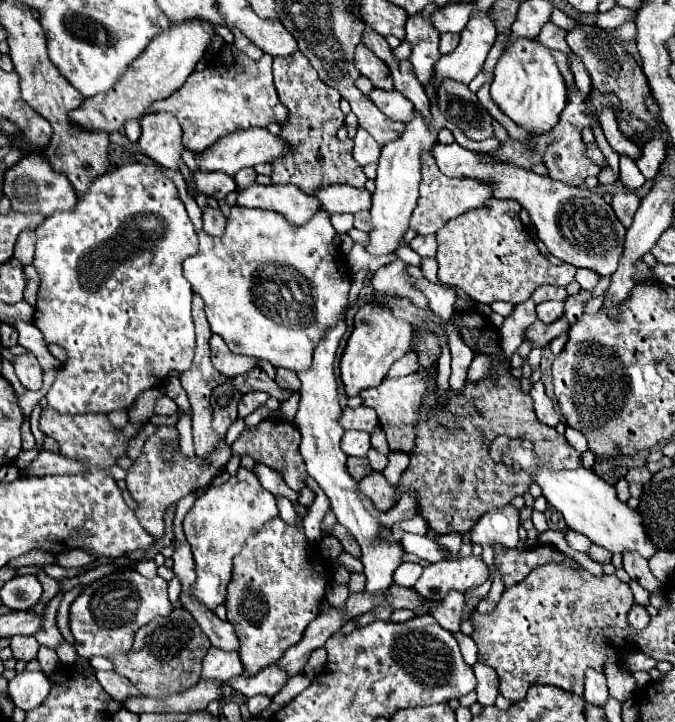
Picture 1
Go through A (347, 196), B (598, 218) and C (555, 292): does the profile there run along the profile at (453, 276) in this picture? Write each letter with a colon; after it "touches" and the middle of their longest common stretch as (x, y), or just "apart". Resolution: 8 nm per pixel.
A: apart
B: touches (509, 198)
C: touches (547, 284)

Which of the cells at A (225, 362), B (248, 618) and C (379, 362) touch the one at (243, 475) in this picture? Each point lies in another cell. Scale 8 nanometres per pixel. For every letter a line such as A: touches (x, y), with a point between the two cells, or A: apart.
A: apart
B: touches (239, 552)
C: apart

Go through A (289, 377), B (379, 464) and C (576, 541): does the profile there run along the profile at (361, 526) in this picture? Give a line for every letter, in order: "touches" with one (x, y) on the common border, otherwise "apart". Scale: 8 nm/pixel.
A: touches (299, 381)
B: apart
C: apart

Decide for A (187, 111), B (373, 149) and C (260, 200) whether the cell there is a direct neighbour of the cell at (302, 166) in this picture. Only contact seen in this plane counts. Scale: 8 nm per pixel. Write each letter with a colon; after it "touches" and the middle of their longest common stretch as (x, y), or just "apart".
A: touches (276, 92)
B: touches (353, 156)
C: touches (295, 185)

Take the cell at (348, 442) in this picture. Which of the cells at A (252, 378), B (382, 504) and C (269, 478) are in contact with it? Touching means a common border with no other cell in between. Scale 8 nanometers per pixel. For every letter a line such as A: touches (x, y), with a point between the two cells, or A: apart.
A: apart
B: apart
C: apart

